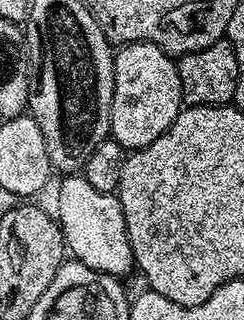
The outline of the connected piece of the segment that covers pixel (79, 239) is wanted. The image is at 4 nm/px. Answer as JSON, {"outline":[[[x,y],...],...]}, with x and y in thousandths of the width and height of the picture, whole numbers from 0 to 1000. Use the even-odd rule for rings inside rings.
{"outline":[[[340,547],[262,550],[246,641],[225,653],[279,788],[332,822],[393,847],[434,844],[455,784],[529,784],[529,744],[496,634],[475,606],[377,588]]]}

